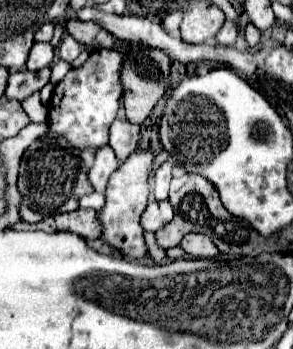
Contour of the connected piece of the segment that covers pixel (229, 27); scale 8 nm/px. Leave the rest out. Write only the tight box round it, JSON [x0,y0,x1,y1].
[216,21,238,45]

